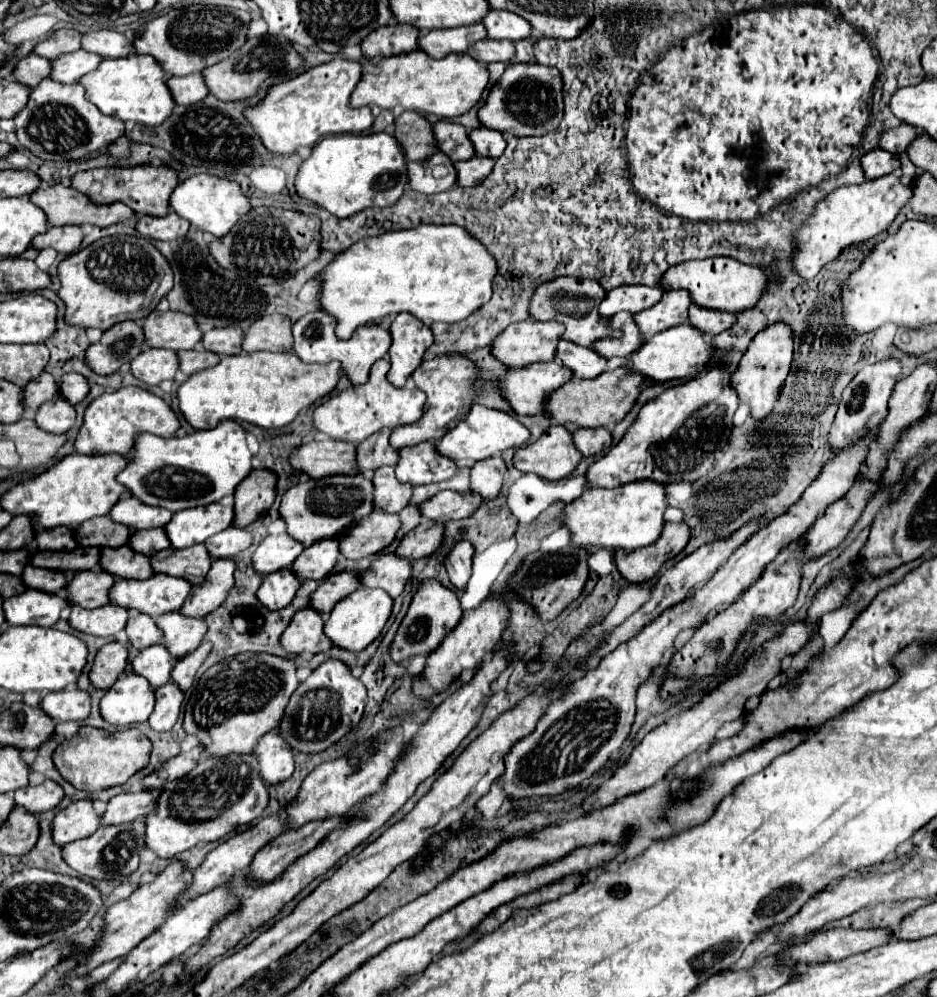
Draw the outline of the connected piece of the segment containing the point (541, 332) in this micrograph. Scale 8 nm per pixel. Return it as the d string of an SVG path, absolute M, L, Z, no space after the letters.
M521 321L509 325L493 343L493 355L509 367L553 361L565 327L557 321Z

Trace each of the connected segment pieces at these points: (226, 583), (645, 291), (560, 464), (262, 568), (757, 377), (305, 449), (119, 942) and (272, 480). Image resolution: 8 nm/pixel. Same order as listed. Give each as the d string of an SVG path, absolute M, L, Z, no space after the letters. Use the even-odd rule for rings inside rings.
M215 559L203 585L195 585L189 599L183 605L183 613L189 617L205 617L225 603L235 583L235 563L231 559Z
M633 285L633 287L617 287L607 293L607 297L601 303L601 315L613 317L617 311L629 311L629 313L641 313L655 305L663 295L661 287L645 287L645 285Z
M553 425L535 443L517 449L513 463L519 471L557 481L571 475L581 459L583 453L577 451L573 433L565 425Z
M289 533L269 535L253 553L253 567L257 567L261 575L287 569L293 565L293 561L297 559L297 555L301 555L303 549L305 547L297 539L293 539Z
M775 323L769 325L767 329L759 331L759 335L751 341L749 349L745 351L745 355L741 357L737 371L731 377L733 389L737 391L739 401L747 403L751 407L751 417L757 421L763 421L765 417L771 415L781 387L791 371L791 363L793 363L793 333L789 329L789 325L785 323Z
M327 439L313 441L299 447L291 455L291 463L295 469L301 469L313 479L323 479L339 473L349 473L357 469L357 447L349 441Z
M173 861L163 873L157 875L157 879L153 883L139 885L139 889L129 899L119 901L113 907L109 907L105 913L105 933L103 933L101 943L97 945L97 949L93 949L89 953L87 961L83 965L79 965L73 975L87 973L105 961L127 955L133 947L137 947L143 939L147 939L153 931L157 931L167 921L167 917L173 915L173 911L177 907L177 899L181 897L181 893L187 887L185 873L187 873L187 865L183 861Z
M269 469L251 471L235 491L235 521L237 527L247 527L259 517L263 517L273 501L277 489L277 475Z

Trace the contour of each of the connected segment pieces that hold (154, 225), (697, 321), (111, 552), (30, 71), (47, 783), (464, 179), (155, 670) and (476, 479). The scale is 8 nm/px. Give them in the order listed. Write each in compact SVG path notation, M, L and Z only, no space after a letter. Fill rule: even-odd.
M175 211L167 213L165 217L151 217L151 215L143 215L135 229L149 237L149 239L161 239L161 241L173 241L177 237L185 237L189 231L189 221L181 219Z
M693 303L693 307L689 307L689 319L691 319L691 325L695 325L697 329L701 329L705 333L713 333L713 335L729 329L737 321L737 317L733 313L707 309L707 307L701 307L695 303Z
M129 545L117 549L111 547L101 549L101 569L113 571L113 575L117 577L131 577L131 579L149 579L155 573L149 557L133 553Z
M35 53L21 59L15 67L15 79L19 83L27 83L29 87L37 87L37 83L41 83L41 79L49 77L49 73L51 73L51 61L39 57Z
M45 779L37 787L25 787L21 791L15 791L15 803L25 807L31 813L43 813L55 809L65 797L65 791L59 783Z
M475 155L473 159L467 161L457 161L457 183L463 187L471 187L481 183L481 179L485 179L491 171L493 171L495 159L493 157L483 157L483 155Z
M151 645L143 649L133 661L133 671L137 675L145 675L153 687L161 687L171 679L171 669L173 669L175 659L163 645Z
M489 457L475 463L471 469L471 491L483 495L483 499L497 499L503 487L503 477L507 473L503 457Z

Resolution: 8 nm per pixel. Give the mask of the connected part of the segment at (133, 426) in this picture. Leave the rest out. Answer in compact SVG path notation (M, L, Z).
M131 385L113 393L103 393L87 407L83 427L75 439L75 449L77 453L87 453L87 455L119 453L129 457L133 455L131 451L135 447L137 435L153 433L159 437L175 437L179 427L181 427L179 417L161 397Z

